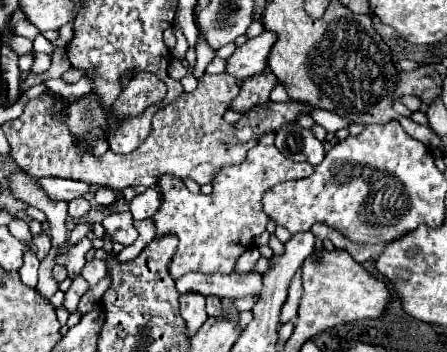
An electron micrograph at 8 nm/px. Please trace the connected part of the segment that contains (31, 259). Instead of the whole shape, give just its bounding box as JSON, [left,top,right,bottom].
[18,246,38,288]

